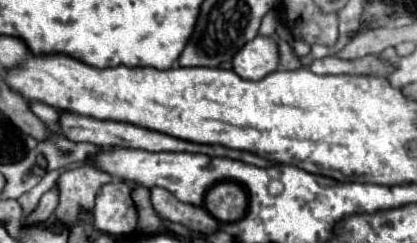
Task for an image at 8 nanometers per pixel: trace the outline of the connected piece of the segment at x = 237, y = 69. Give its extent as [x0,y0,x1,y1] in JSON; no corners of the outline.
[233,36,279,80]

